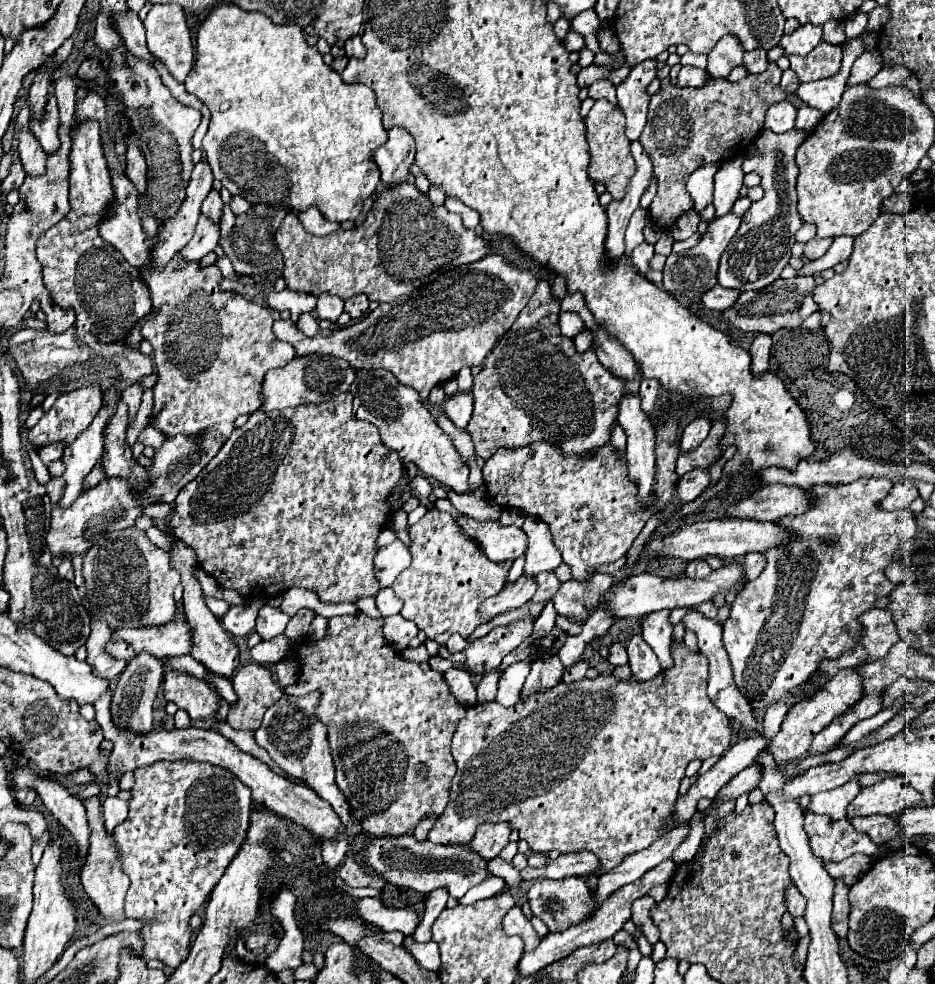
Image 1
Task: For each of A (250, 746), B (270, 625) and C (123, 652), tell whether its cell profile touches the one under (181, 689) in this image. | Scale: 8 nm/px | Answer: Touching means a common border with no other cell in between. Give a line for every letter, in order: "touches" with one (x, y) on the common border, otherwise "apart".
A: touches (203, 720)
B: apart
C: apart

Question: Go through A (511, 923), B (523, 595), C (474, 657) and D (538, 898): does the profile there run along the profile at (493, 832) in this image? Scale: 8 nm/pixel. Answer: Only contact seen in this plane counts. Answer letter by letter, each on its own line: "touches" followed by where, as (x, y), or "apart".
A: apart
B: apart
C: apart
D: apart

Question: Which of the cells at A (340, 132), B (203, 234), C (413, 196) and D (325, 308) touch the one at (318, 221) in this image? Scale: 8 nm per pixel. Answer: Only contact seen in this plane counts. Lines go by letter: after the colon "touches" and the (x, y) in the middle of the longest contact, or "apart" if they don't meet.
A: touches (320, 213)
B: apart
C: touches (313, 233)
D: apart

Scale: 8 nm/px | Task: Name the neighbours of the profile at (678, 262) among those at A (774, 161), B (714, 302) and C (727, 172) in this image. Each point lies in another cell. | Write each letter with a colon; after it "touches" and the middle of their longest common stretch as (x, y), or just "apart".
A: touches (726, 247)
B: touches (707, 289)
C: touches (724, 214)

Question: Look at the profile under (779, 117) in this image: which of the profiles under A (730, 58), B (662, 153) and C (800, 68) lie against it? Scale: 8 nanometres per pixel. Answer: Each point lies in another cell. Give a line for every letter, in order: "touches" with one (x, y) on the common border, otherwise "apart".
A: apart
B: touches (768, 110)
C: apart

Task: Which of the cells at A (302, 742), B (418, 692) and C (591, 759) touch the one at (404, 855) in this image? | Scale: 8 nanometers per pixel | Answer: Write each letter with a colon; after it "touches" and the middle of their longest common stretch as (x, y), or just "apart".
A: touches (351, 839)
B: touches (392, 836)
C: touches (439, 843)

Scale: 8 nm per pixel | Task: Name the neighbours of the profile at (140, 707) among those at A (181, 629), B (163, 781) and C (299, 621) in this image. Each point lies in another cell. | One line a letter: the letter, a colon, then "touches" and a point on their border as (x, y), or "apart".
A: touches (150, 653)
B: apart
C: apart

